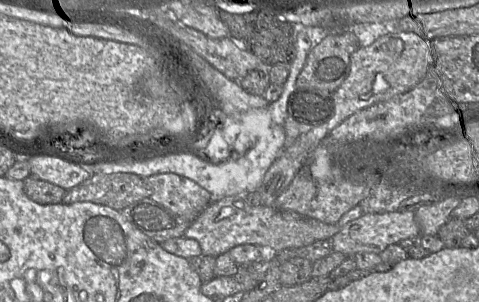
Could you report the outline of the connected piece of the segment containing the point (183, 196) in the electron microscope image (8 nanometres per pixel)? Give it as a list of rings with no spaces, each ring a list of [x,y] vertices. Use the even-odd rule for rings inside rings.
[[[159,173],[143,179],[152,190],[150,199],[189,222],[212,202],[212,195],[206,189],[174,173]]]

